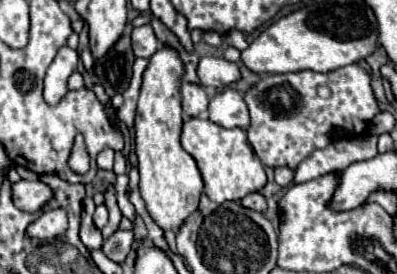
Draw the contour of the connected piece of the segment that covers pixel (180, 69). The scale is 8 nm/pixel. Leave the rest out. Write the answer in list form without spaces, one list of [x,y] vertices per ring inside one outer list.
[[[163,43],[161,49],[149,57],[149,65],[143,73],[143,83],[141,83],[141,93],[139,93],[137,113],[135,113],[135,123],[133,123],[135,153],[139,159],[139,175],[141,175],[141,181],[139,181],[141,197],[147,205],[147,211],[153,217],[153,221],[165,231],[167,229],[177,231],[181,227],[181,223],[193,211],[197,211],[199,195],[203,193],[203,179],[197,169],[197,163],[179,143],[181,127],[183,127],[183,111],[181,111],[181,77],[183,77],[183,73],[185,73],[185,65],[183,65],[179,53],[173,47],[169,47],[167,43]]]

